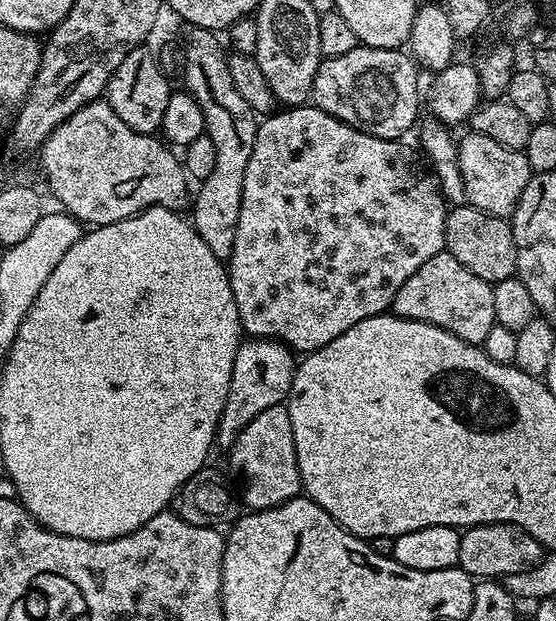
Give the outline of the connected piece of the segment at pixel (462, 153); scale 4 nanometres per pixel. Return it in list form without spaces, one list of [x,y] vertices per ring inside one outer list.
[[[467,133],[457,144],[466,202],[490,215],[510,217],[533,174],[526,154],[497,145],[497,141],[492,141],[490,137],[474,133]]]

